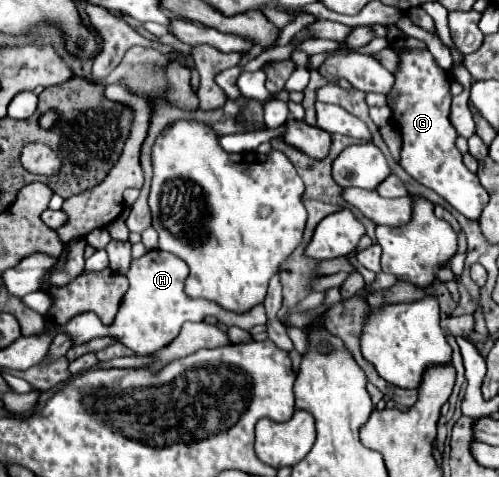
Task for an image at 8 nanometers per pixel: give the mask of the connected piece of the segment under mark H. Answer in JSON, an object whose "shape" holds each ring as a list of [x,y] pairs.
{"shape":[[[149,250],[141,258],[131,262],[131,268],[127,272],[129,278],[129,290],[125,292],[119,312],[115,316],[113,326],[98,326],[98,316],[93,312],[83,312],[81,316],[75,316],[61,328],[61,324],[53,324],[59,332],[69,332],[73,336],[73,344],[85,344],[87,340],[95,336],[115,336],[121,344],[131,348],[135,354],[153,354],[165,344],[173,340],[173,336],[179,334],[181,326],[185,322],[199,322],[205,316],[217,316],[219,322],[227,326],[239,326],[245,330],[251,330],[257,324],[266,324],[267,316],[263,304],[255,306],[249,312],[235,314],[229,310],[223,310],[219,304],[213,304],[209,300],[191,300],[185,296],[185,276],[187,276],[187,264],[163,250]]]}

